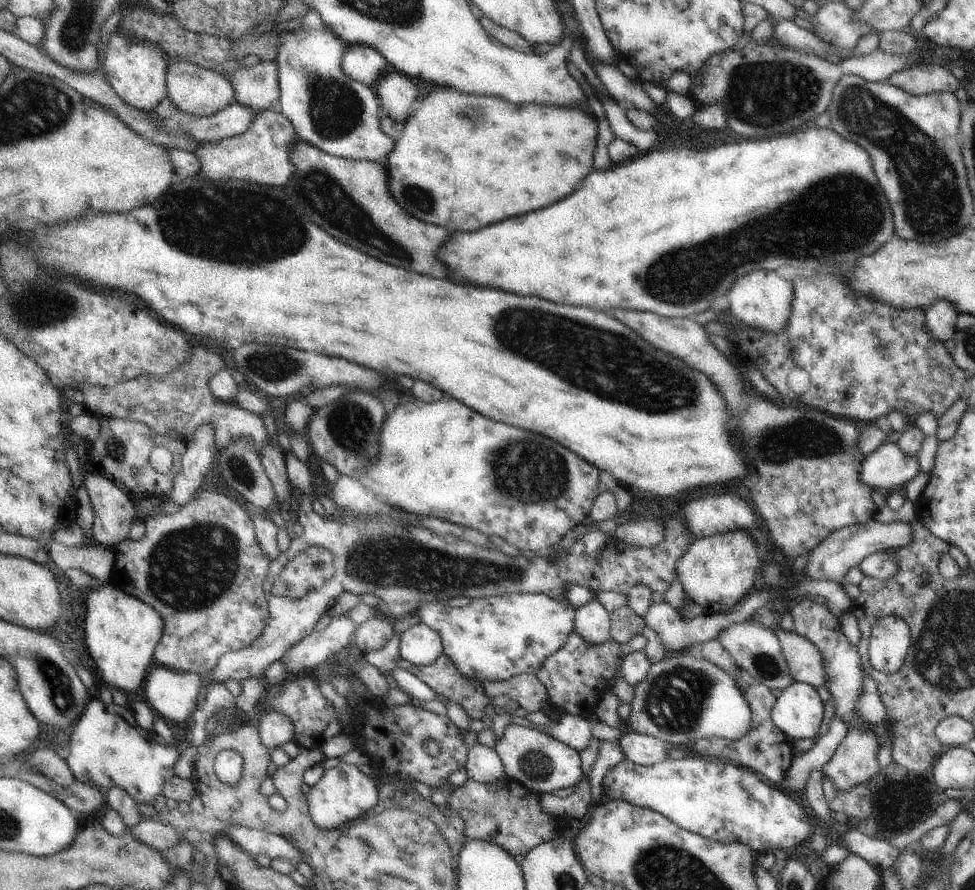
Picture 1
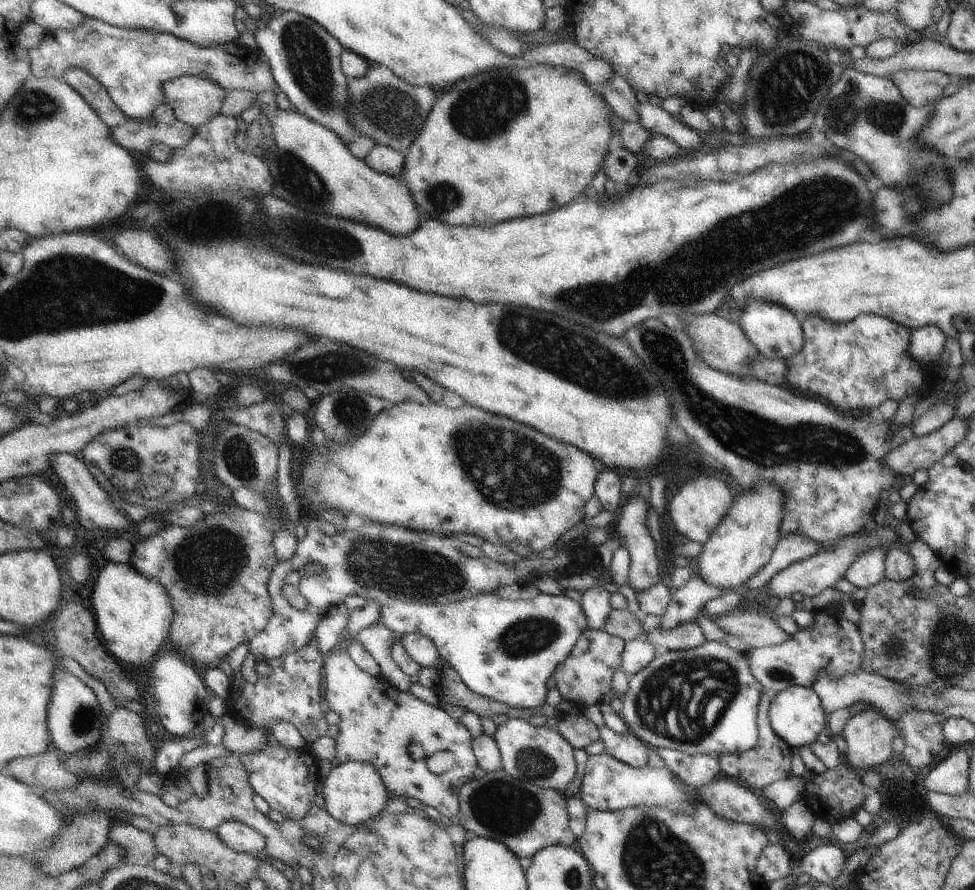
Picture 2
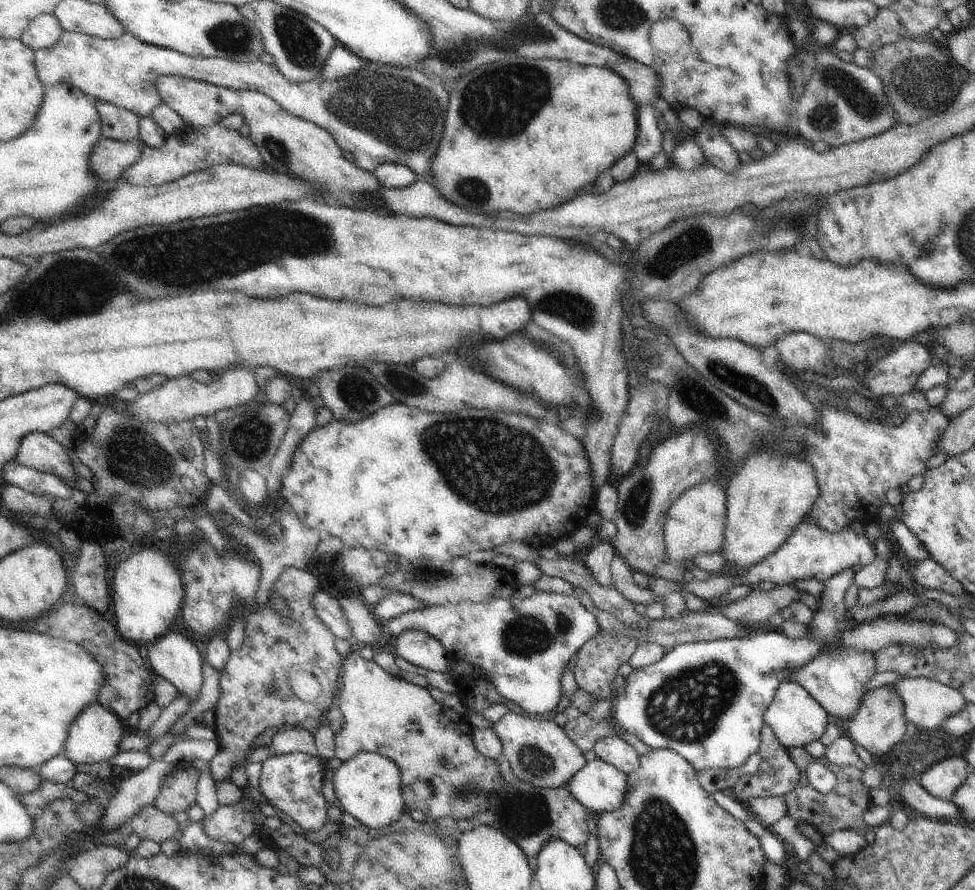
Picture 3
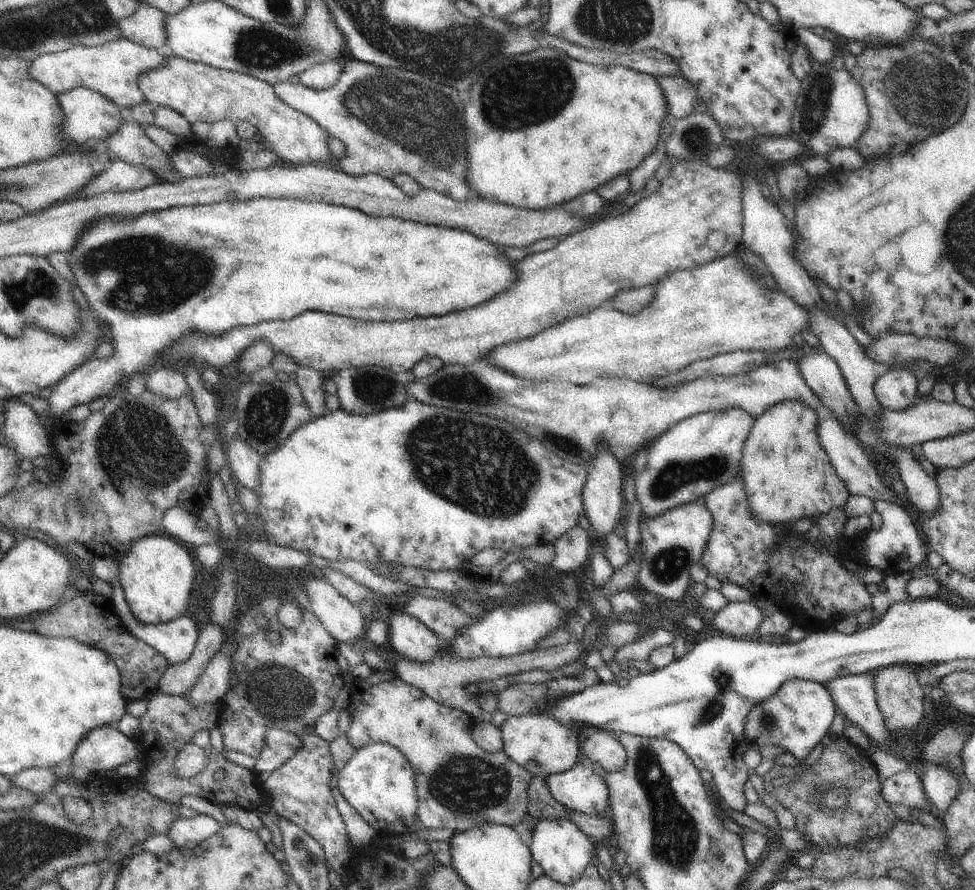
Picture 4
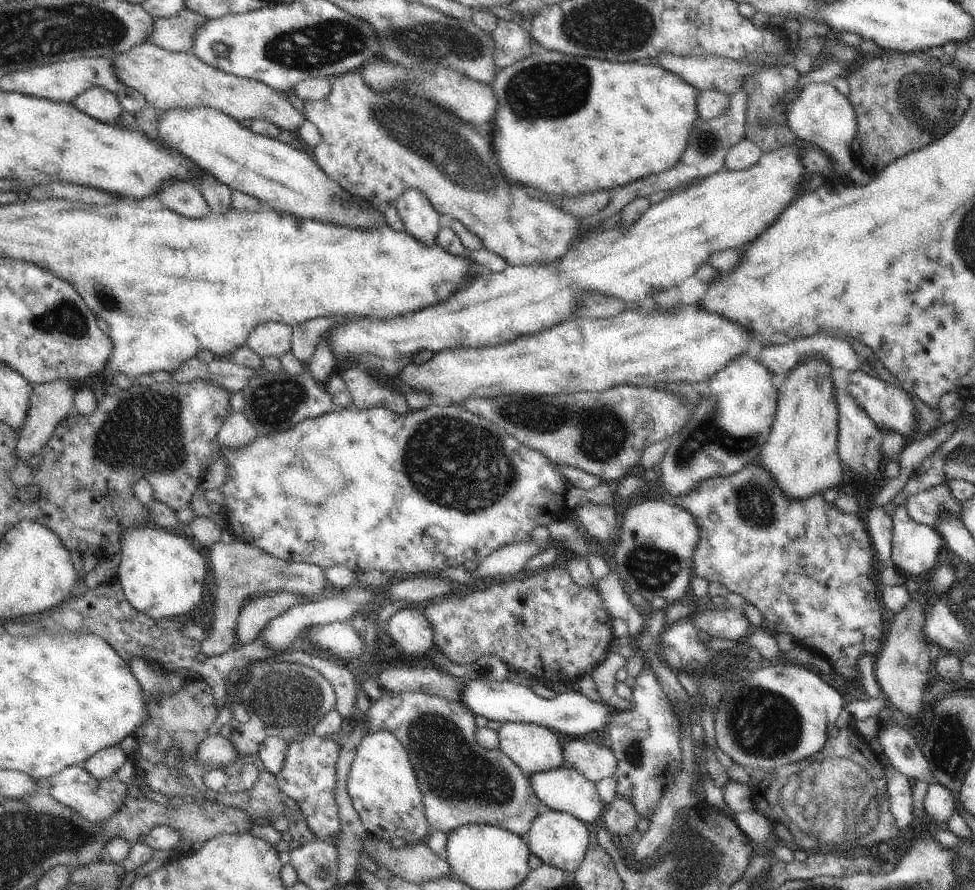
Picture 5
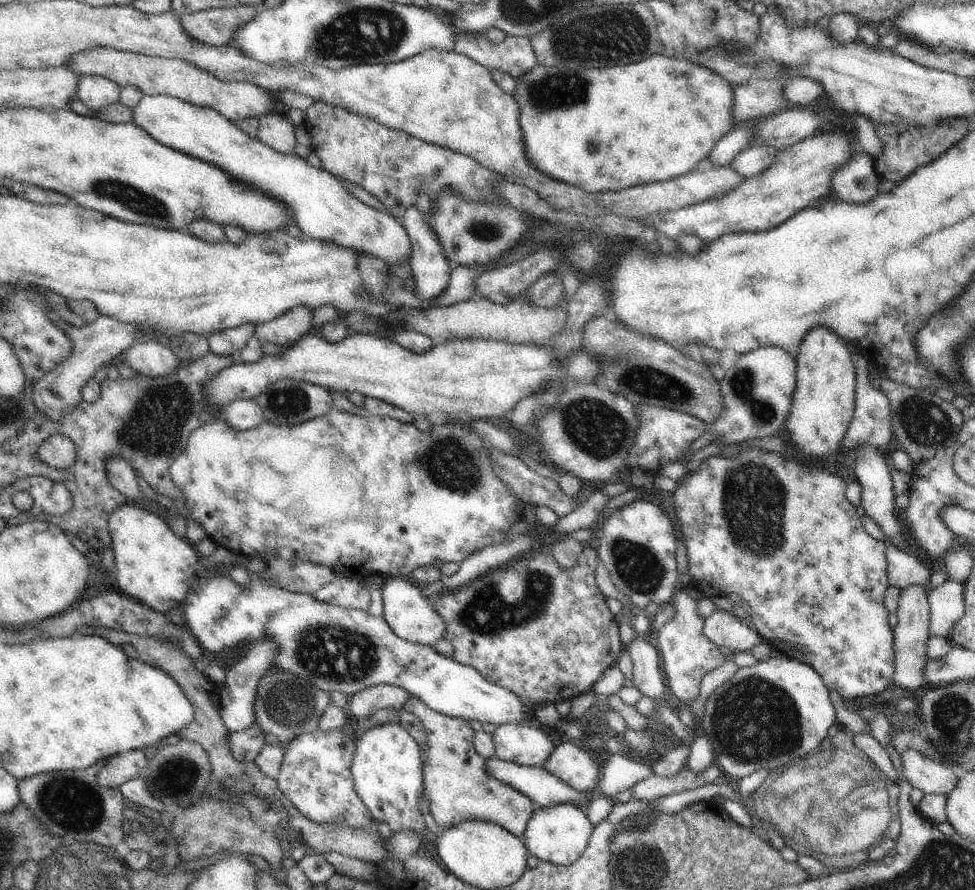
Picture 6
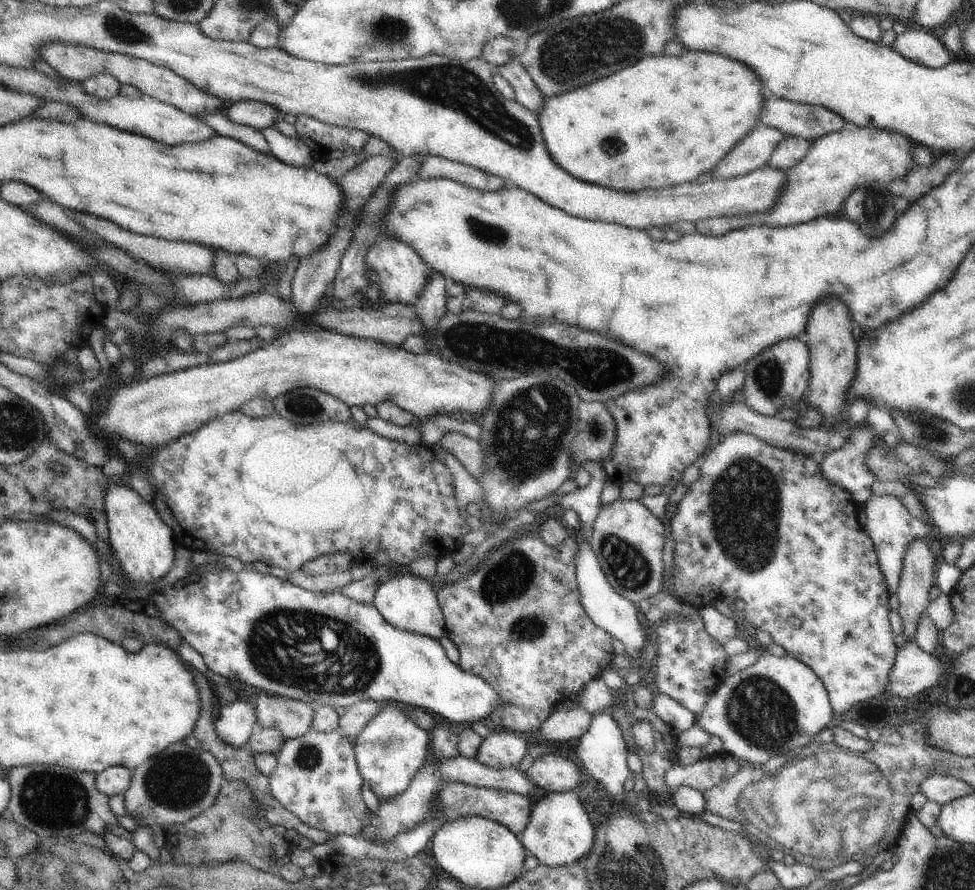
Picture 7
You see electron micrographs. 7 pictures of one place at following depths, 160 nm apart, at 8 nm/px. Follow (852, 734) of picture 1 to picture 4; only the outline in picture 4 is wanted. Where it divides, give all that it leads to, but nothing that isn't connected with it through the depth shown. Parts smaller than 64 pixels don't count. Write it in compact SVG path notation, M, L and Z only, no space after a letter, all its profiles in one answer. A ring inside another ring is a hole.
M891 664L890 666L880 668L875 673L873 680L875 686L875 695L877 705L886 719L887 727L891 733L899 732L902 729L912 729L922 720L924 716L924 688L918 683L916 675L919 668L911 664Z

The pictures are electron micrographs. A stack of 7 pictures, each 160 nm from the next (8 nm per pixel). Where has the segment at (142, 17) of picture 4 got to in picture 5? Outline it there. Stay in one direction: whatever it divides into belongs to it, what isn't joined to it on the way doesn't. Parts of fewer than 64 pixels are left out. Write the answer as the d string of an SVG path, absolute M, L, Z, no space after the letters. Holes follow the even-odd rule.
M185 8L179 15L154 20L155 31L148 38L148 43L169 51L188 53L193 47L196 31L209 18Z

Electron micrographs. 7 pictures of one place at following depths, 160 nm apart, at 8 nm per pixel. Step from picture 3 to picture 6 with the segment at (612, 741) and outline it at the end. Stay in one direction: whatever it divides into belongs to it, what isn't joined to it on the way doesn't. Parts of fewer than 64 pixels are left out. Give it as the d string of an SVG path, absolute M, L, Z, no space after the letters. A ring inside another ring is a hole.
M574 742L558 745L541 767L579 791L598 786L601 778L595 756Z

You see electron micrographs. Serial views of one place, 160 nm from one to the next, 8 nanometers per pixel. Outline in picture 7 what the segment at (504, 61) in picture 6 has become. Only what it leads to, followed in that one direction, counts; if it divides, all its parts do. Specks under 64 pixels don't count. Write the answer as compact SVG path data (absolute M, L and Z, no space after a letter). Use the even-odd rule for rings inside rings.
M514 56L508 64L500 66L497 73L506 80L516 94L515 100L518 104L522 104L524 108L528 108L534 116L542 112L542 96L538 86L532 82L530 72L524 68L524 64L520 62L520 56Z

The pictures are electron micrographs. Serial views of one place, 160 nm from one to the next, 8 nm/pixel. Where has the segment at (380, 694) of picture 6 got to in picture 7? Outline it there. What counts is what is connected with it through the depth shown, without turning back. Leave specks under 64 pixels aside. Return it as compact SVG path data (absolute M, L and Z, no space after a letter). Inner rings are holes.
M362 700L362 702L356 702L354 706L346 709L344 716L339 718L339 728L344 732L344 736L348 736L354 741L362 730L366 727L366 724L380 712L386 705L392 702L376 702L376 700Z

